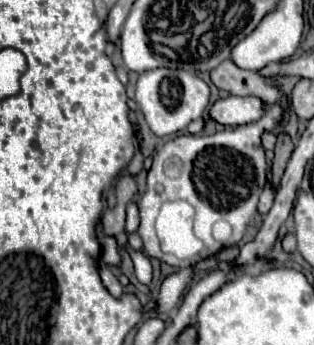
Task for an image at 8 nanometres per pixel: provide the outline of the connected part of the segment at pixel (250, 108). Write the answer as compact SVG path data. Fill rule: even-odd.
M223 96L211 108L211 120L223 126L241 126L261 120L267 104L257 96Z

